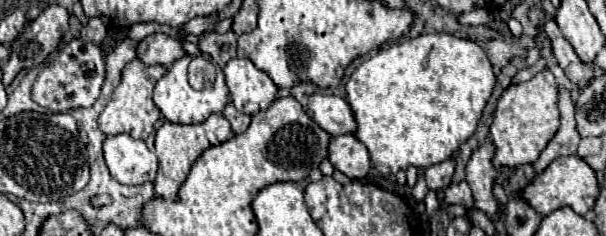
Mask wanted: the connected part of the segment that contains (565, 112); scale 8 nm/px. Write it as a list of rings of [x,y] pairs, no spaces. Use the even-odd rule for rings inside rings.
[[[560,91],[560,129],[558,133],[552,137],[552,141],[546,145],[546,149],[542,151],[542,155],[538,157],[538,161],[532,165],[534,167],[534,175],[542,173],[554,159],[564,157],[564,155],[574,155],[580,143],[580,135],[576,129],[576,121],[574,121],[574,103],[570,99],[568,91]]]

